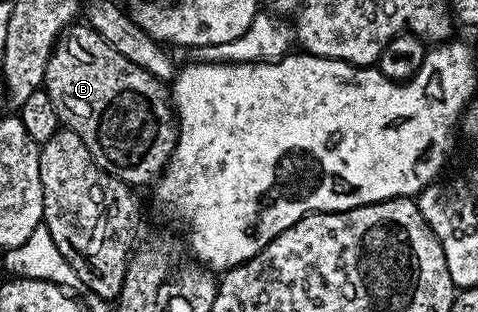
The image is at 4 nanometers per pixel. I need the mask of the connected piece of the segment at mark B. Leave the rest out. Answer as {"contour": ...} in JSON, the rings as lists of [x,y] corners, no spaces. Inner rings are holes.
{"contour":[[[75,22],[59,34],[54,52],[48,58],[44,91],[48,98],[52,98],[59,121],[84,138],[84,146],[88,146],[92,158],[108,174],[131,186],[150,186],[166,169],[178,140],[172,96],[167,85],[148,74],[148,70],[136,66],[136,62],[128,62],[124,54],[108,46],[108,42],[104,42],[104,38],[100,38],[100,34],[96,34],[89,24]]]}

